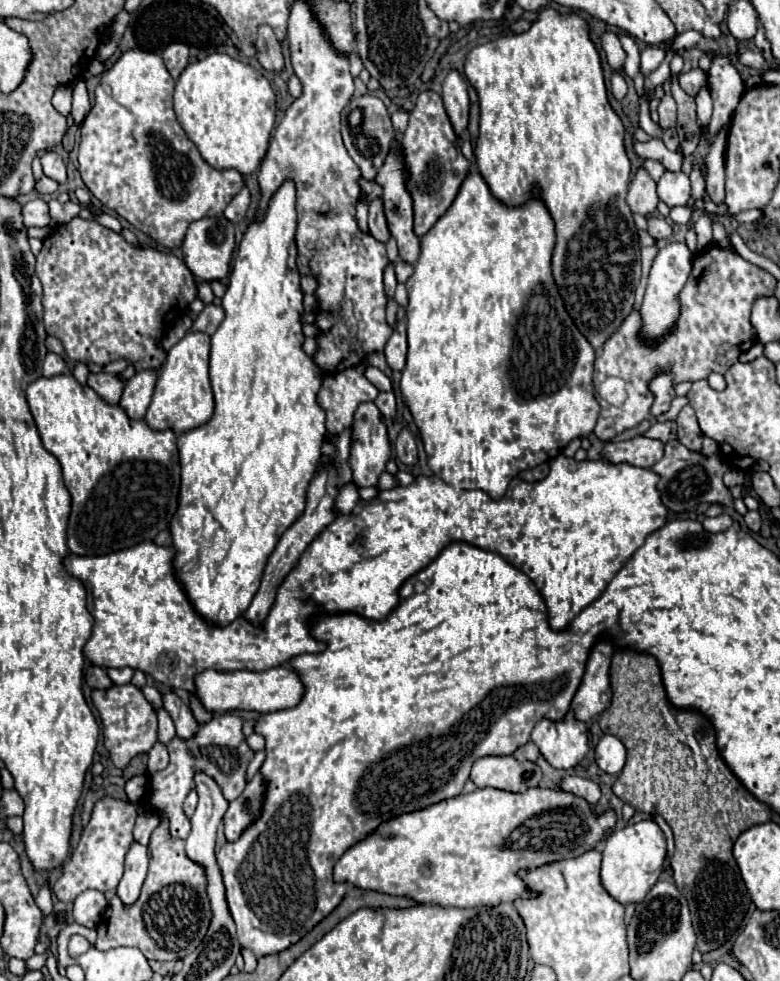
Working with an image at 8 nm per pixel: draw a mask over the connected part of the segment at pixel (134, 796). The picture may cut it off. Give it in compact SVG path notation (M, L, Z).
M135 776L128 780L125 785L125 792L132 802L141 800L147 792L148 780L143 776Z

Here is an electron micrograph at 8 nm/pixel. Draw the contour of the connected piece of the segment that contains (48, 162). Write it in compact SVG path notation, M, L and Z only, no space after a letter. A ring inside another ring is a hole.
M45 152L41 156L41 164L43 164L43 174L45 176L55 180L57 184L65 184L67 182L67 168L65 168L65 162L63 162L63 158L59 154Z

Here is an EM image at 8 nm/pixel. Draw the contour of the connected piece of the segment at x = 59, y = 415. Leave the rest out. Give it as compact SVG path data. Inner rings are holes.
M71 374L53 378L39 378L27 386L27 402L45 450L49 450L61 464L63 482L73 498L67 528L67 546L77 556L103 556L117 550L137 546L153 540L169 522L179 506L181 466L177 450L177 434L169 430L153 430L145 420L131 420L119 404L107 404L91 386L81 386ZM107 480L111 494L103 494L99 484Z

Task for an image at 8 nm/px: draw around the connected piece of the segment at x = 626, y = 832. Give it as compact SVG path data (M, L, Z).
M641 820L637 824L627 824L625 828L615 830L607 838L603 850L603 864L601 864L603 888L621 904L641 902L661 876L665 854L667 852L663 830L653 820Z

